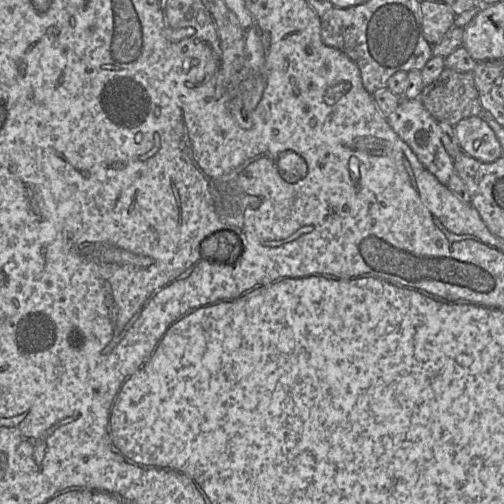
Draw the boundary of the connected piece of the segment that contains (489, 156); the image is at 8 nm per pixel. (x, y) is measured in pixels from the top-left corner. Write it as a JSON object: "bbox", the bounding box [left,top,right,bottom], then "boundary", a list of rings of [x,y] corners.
{"bbox":[454,116,503,163],"boundary":[[[481,116],[460,120],[454,126],[454,132],[462,151],[473,159],[490,163],[503,156],[494,131]]]}

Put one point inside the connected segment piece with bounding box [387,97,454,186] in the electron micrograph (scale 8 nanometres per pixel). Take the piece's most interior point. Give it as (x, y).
(411, 121)

